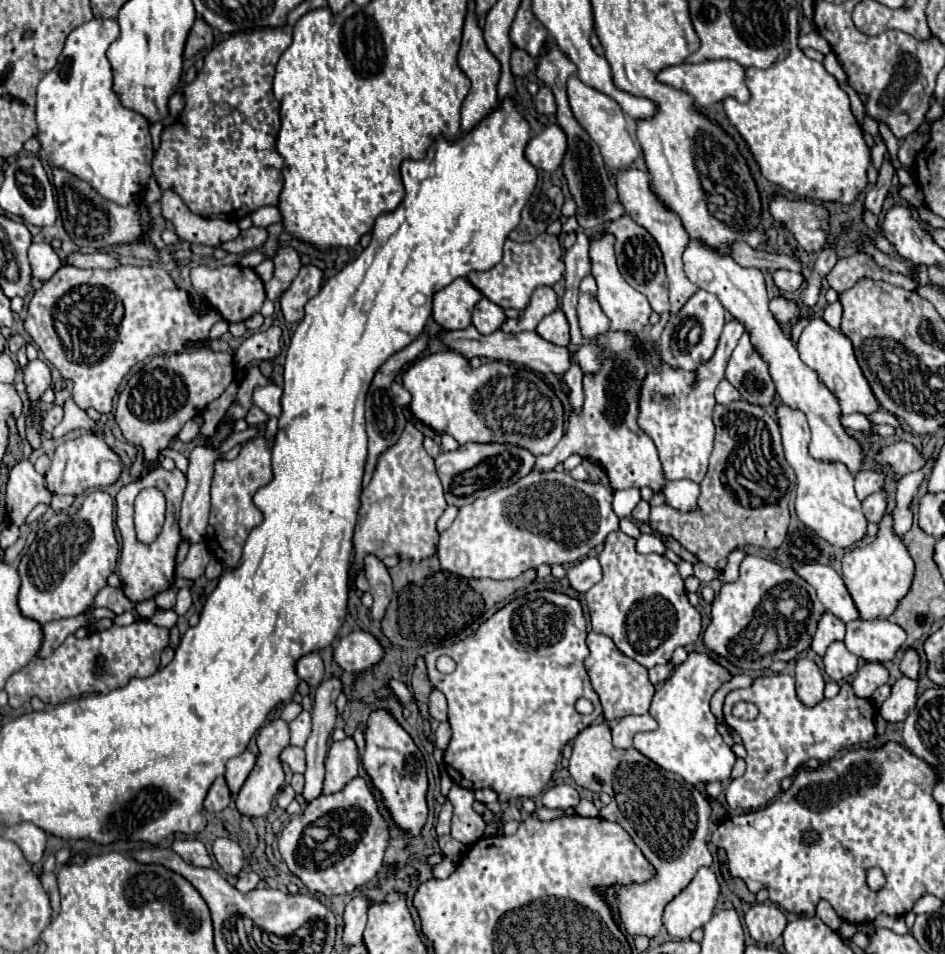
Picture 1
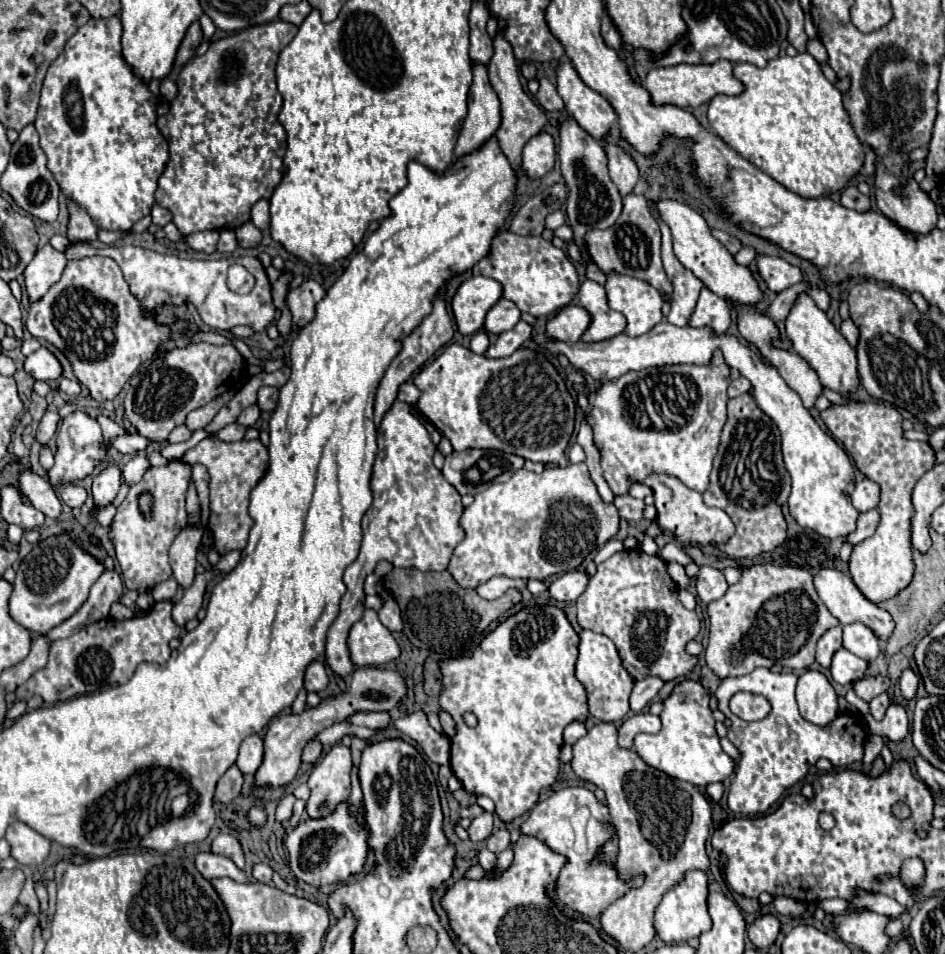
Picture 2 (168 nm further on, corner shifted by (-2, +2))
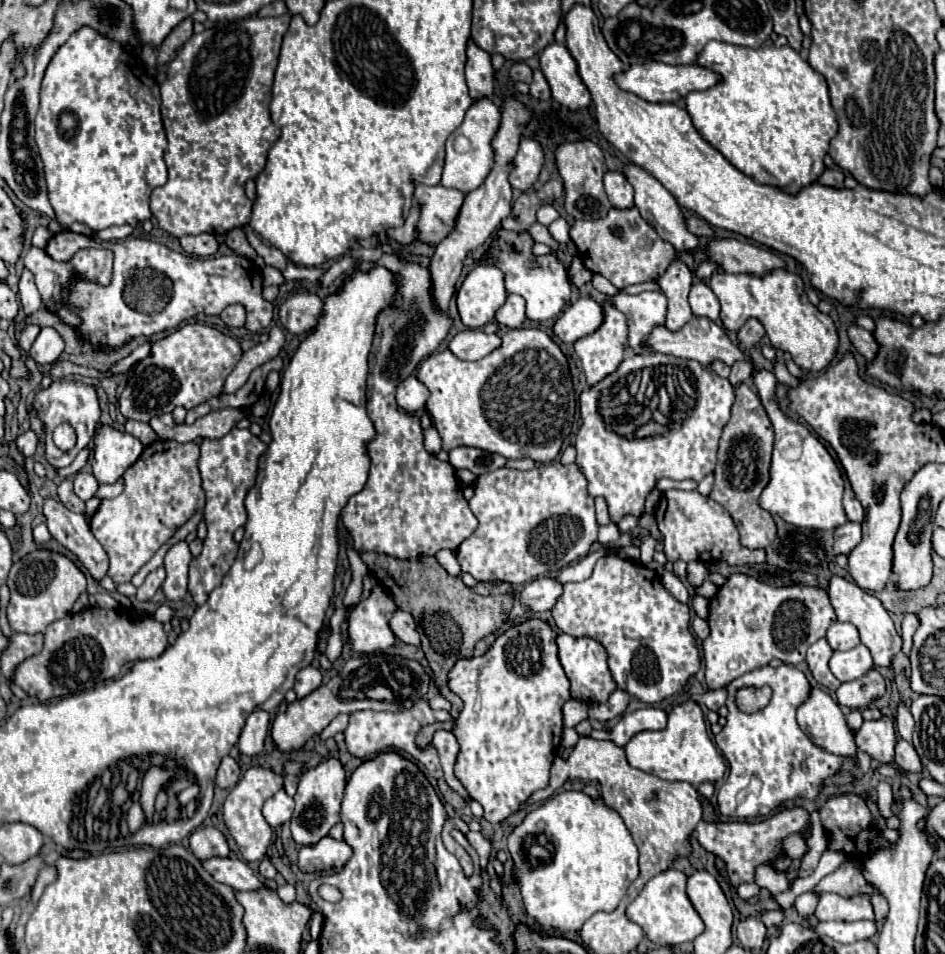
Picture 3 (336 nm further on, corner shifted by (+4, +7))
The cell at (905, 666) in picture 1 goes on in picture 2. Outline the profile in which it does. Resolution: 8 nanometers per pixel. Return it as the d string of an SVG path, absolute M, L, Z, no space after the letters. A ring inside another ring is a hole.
M906 669L900 677L900 691L902 691L902 697L906 701L914 699L916 697L916 689L918 689L918 677L912 673L912 669Z

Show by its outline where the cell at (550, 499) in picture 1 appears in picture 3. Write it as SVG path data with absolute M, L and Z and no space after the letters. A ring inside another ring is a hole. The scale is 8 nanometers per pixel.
M538 464L536 468L522 472L512 468L500 468L478 476L474 484L474 496L470 498L470 510L478 518L478 528L456 550L456 560L462 570L476 580L504 580L512 584L526 584L532 578L556 576L574 560L586 556L596 542L598 524L594 512L594 500L588 494L588 480L576 464Z

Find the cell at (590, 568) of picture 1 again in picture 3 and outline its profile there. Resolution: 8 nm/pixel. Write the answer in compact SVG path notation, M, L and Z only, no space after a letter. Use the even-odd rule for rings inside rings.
M542 576L524 586L522 604L532 608L534 612L542 612L550 610L560 596L562 596L562 582L556 578Z

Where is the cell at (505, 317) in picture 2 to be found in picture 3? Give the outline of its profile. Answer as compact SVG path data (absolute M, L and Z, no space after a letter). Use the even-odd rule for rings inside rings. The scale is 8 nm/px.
M508 294L506 302L498 308L496 312L496 318L494 318L498 324L506 326L506 328L520 328L522 322L526 320L526 314L524 314L524 300L516 294Z

